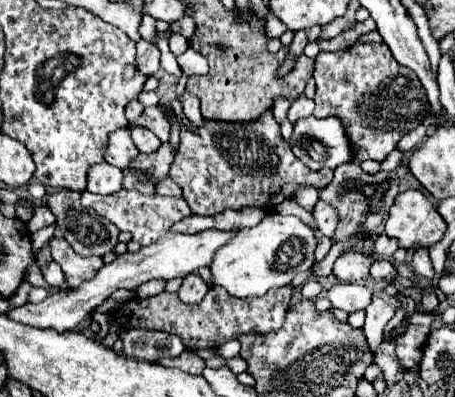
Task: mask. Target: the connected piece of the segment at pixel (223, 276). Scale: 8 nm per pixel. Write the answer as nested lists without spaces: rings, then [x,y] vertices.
[[[268,214],[258,226],[242,228],[228,246],[216,252],[212,262],[214,284],[226,288],[236,298],[264,296],[272,288],[290,284],[298,272],[314,266],[314,252],[318,240],[314,228],[304,224],[298,216]]]

